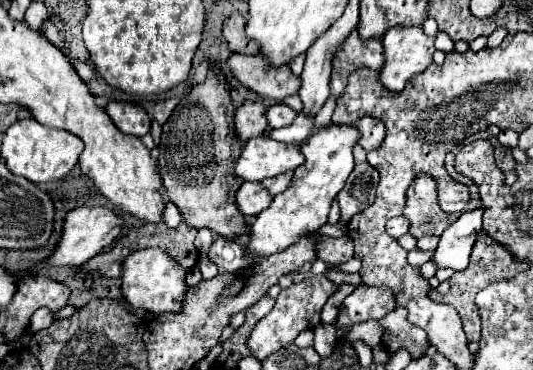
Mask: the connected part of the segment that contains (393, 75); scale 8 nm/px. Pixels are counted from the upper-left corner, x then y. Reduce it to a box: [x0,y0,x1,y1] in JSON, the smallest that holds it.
[379,27,433,93]

